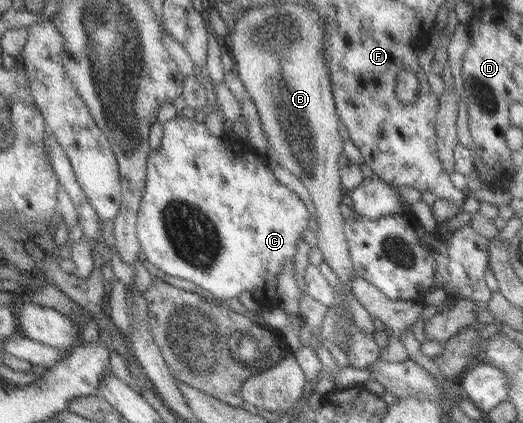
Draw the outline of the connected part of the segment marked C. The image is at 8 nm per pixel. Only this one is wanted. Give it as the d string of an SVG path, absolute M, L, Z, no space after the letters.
M177 115L173 120L169 119L163 125L160 146L148 155L145 165L145 185L136 213L135 235L144 258L153 264L158 270L176 276L180 280L188 280L202 292L210 292L218 300L234 300L242 292L250 292L251 298L260 308L271 308L279 305L278 295L276 294L276 275L282 268L284 262L290 262L294 266L296 246L300 242L302 232L306 230L310 215L302 201L294 191L286 185L278 183L272 176L272 171L268 167L267 158L264 155L249 148L244 141L237 137L227 136L223 138L214 137L204 126L204 123Z

